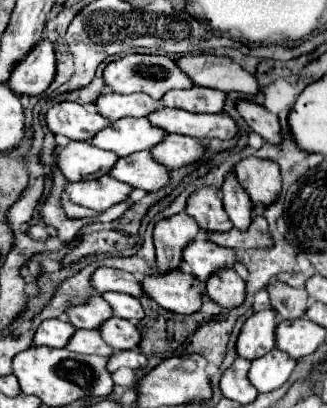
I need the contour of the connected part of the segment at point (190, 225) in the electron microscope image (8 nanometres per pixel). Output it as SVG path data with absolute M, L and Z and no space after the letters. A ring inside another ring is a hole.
M184 212L156 222L154 246L156 246L158 270L166 272L178 268L182 248L188 242L192 242L198 236L198 232L200 232L198 224L194 224L194 220L190 220L190 216L186 216Z

